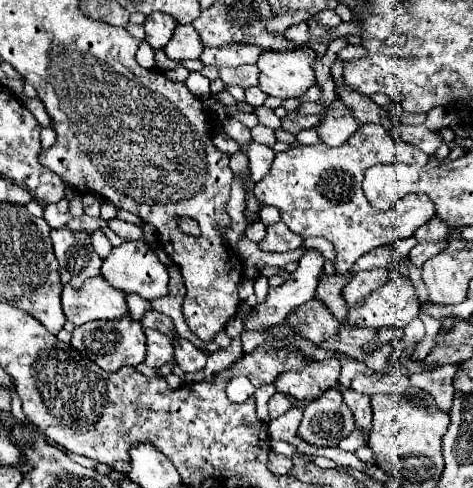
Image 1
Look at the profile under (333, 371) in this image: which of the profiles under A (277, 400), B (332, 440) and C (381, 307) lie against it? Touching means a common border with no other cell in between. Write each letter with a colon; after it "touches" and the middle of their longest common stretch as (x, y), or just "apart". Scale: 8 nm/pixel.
A: touches (286, 395)
B: touches (320, 394)
C: apart

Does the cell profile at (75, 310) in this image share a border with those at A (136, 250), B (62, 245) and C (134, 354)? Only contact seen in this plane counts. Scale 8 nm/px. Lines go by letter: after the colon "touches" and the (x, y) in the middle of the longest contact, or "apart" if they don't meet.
A: touches (111, 285)
B: touches (81, 283)
C: touches (102, 319)

